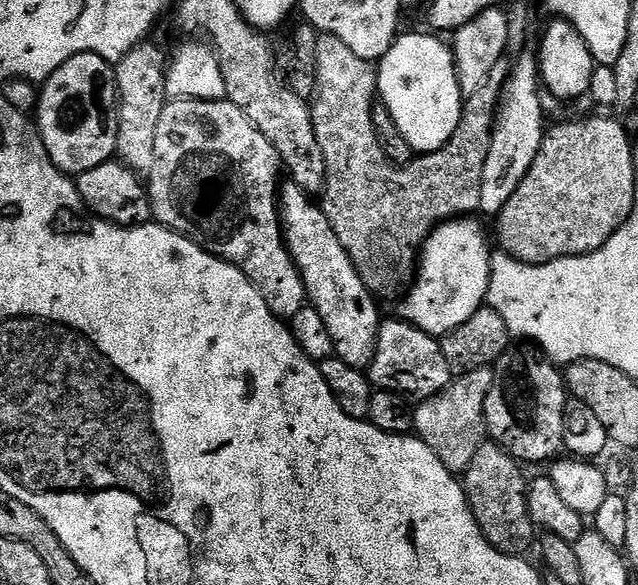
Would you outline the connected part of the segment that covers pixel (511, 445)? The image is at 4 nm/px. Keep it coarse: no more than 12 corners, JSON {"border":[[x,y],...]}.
{"border":[[507,352],[495,363],[485,429],[518,462],[565,444],[562,371]]}

